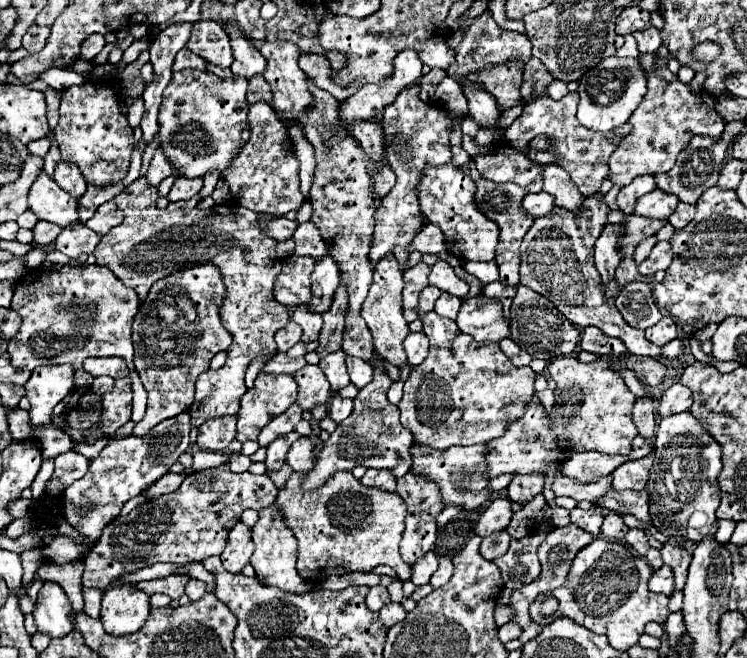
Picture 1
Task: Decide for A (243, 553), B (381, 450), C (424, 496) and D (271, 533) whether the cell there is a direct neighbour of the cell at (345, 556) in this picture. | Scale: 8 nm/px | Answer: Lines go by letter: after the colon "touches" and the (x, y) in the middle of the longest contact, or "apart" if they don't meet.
A: apart
B: touches (323, 481)
C: touches (403, 531)
D: touches (296, 545)

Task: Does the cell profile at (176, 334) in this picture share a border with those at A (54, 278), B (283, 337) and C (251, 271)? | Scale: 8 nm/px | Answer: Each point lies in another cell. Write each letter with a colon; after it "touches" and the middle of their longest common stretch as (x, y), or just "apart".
A: touches (135, 367)
B: apart
C: touches (222, 298)

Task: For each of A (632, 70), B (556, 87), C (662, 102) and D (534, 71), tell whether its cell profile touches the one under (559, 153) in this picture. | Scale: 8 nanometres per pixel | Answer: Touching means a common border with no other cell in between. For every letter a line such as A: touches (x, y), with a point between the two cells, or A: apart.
A: touches (590, 128)
B: touches (554, 98)
C: touches (617, 147)
D: touches (534, 99)

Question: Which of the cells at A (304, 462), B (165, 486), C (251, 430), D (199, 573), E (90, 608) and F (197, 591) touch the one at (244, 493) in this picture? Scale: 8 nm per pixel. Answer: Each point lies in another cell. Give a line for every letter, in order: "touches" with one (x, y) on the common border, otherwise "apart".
A: apart
B: touches (173, 491)
C: apart
D: touches (192, 562)
E: touches (93, 588)
F: apart

